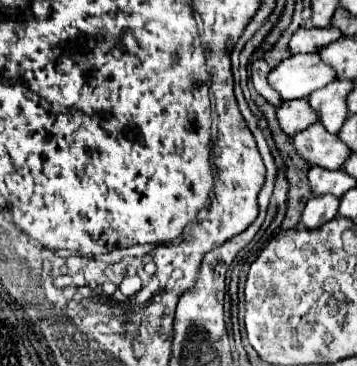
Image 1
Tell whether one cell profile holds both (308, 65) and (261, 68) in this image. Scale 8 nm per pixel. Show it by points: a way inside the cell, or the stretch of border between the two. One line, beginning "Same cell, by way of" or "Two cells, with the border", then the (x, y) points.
Two cells, with the border (273, 66), (273, 70), (269, 73), (268, 76), (268, 82), (271, 84), (273, 91), (276, 91), (277, 95), (280, 95), (282, 97), (283, 101)

